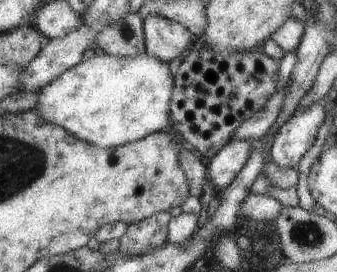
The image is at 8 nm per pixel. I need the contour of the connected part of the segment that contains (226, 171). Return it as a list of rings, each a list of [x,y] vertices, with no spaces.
[[[230,139],[211,159],[205,161],[206,179],[213,187],[227,187],[247,161],[252,142],[248,139]]]

